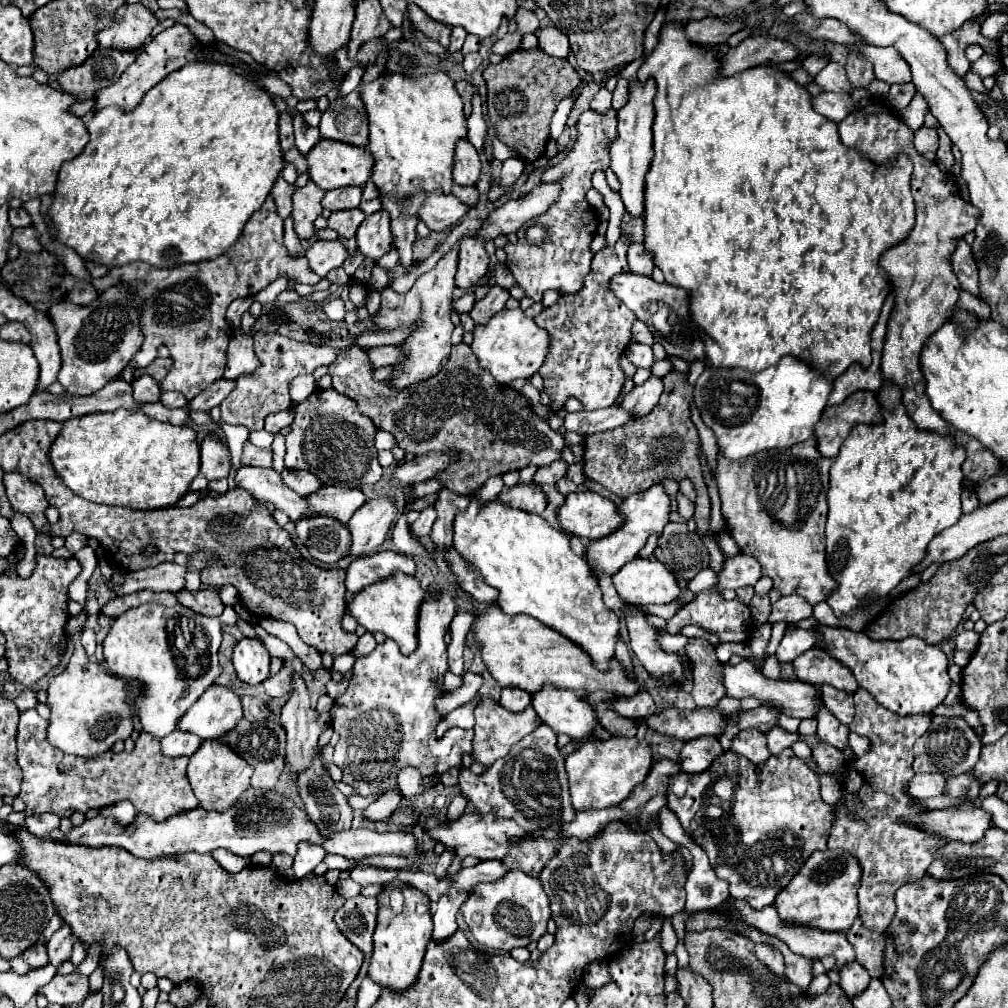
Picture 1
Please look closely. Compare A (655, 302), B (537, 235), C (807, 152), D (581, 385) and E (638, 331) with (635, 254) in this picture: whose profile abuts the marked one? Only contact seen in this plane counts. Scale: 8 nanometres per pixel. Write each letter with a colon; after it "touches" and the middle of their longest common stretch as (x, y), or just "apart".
A: touches (639, 273)
B: apart
C: touches (649, 254)
D: touches (626, 257)
E: apart

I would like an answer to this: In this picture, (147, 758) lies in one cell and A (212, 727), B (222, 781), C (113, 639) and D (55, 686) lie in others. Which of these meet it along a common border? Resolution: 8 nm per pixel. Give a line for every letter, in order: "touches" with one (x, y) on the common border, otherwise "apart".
A: apart
B: touches (190, 783)
C: touches (152, 734)
D: touches (59, 748)

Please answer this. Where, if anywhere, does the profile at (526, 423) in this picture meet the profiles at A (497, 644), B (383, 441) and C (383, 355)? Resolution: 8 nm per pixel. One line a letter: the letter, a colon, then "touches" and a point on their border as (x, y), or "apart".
A: apart
B: touches (389, 433)
C: touches (368, 358)

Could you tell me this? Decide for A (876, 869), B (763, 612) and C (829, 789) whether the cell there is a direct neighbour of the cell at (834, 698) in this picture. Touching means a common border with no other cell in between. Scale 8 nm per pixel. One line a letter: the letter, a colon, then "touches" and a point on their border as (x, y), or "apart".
A: touches (854, 709)
B: apart
C: apart

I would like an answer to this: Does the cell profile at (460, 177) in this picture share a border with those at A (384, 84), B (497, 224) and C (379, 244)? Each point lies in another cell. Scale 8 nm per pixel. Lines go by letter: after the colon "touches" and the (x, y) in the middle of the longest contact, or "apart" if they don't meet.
A: touches (452, 157)
B: apart
C: apart

